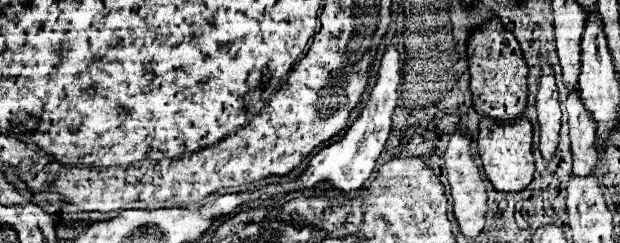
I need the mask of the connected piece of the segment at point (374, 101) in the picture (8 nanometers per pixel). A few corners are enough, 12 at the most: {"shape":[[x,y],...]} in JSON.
{"shape":[[395,44],[383,52],[377,82],[343,138],[321,148],[285,184],[251,194],[331,182],[357,190],[371,176],[391,132],[401,82]]}

